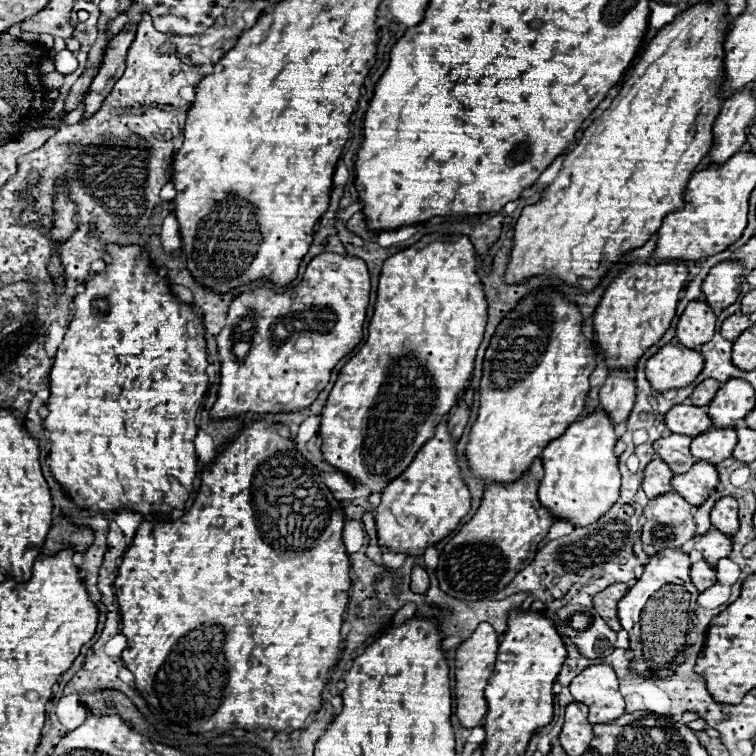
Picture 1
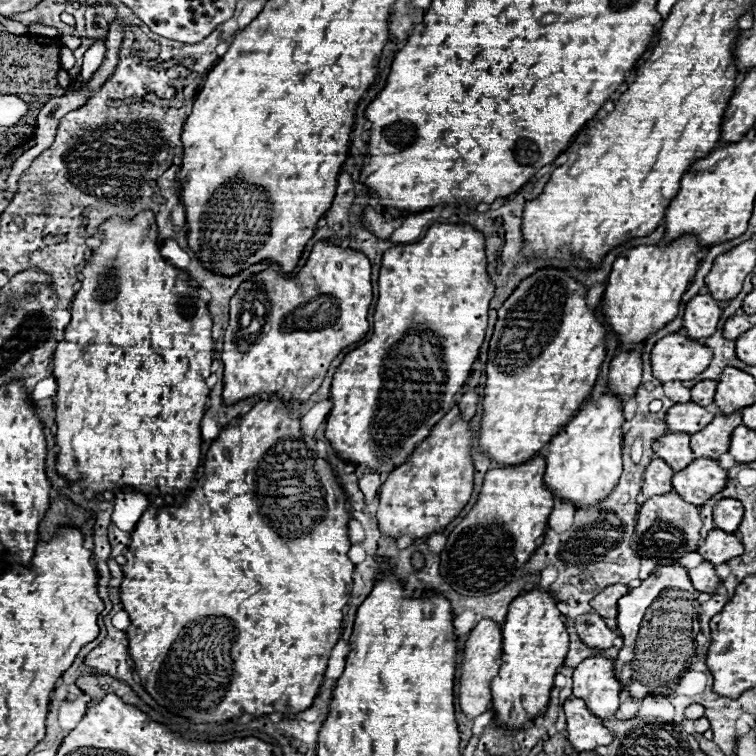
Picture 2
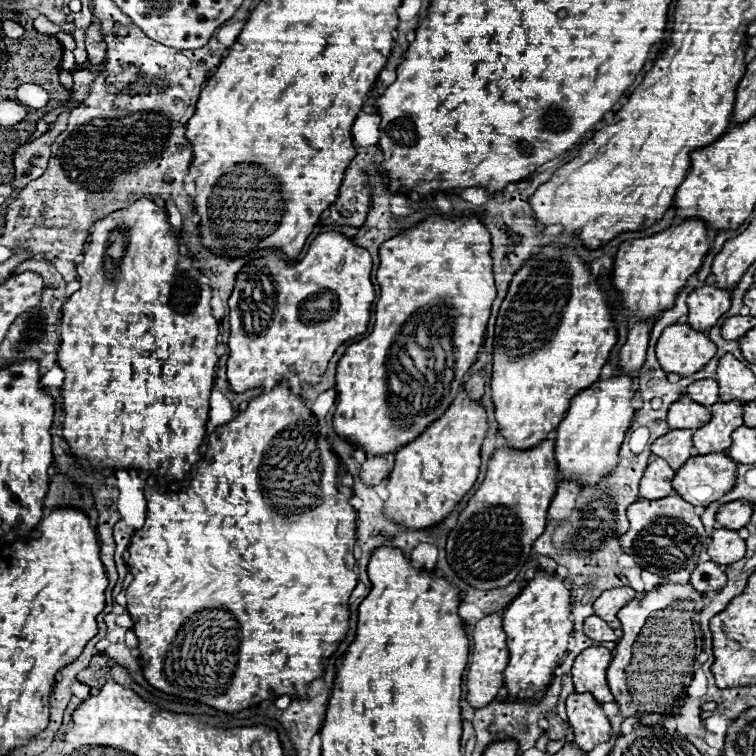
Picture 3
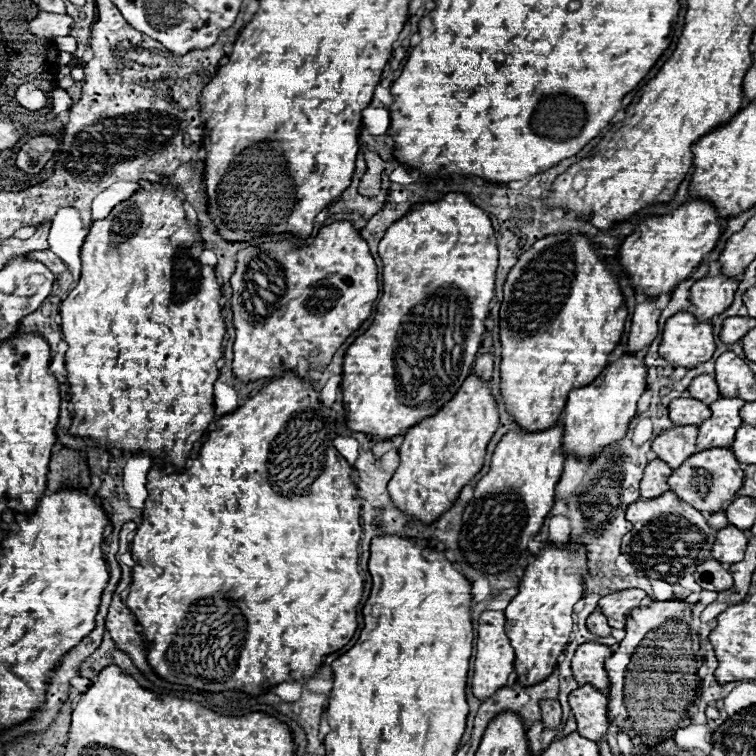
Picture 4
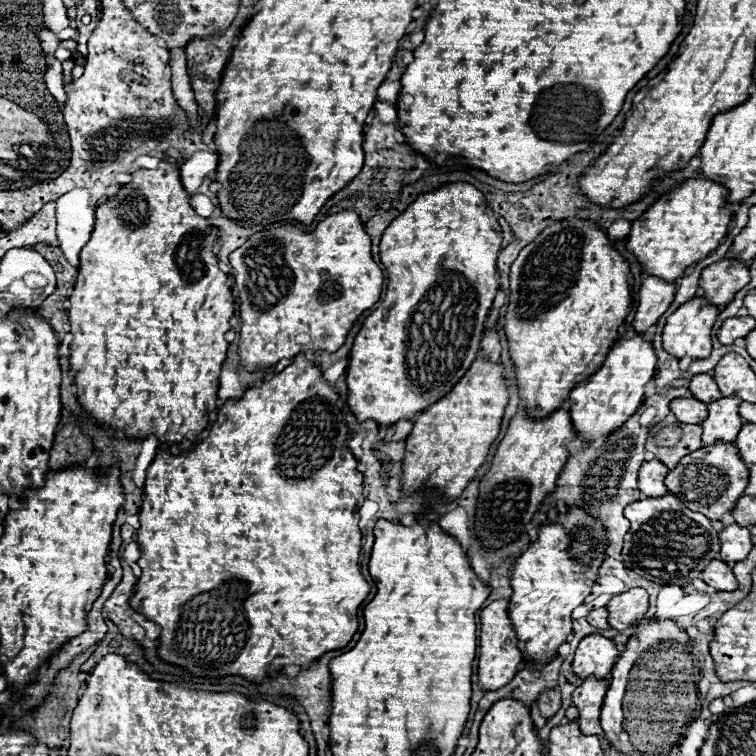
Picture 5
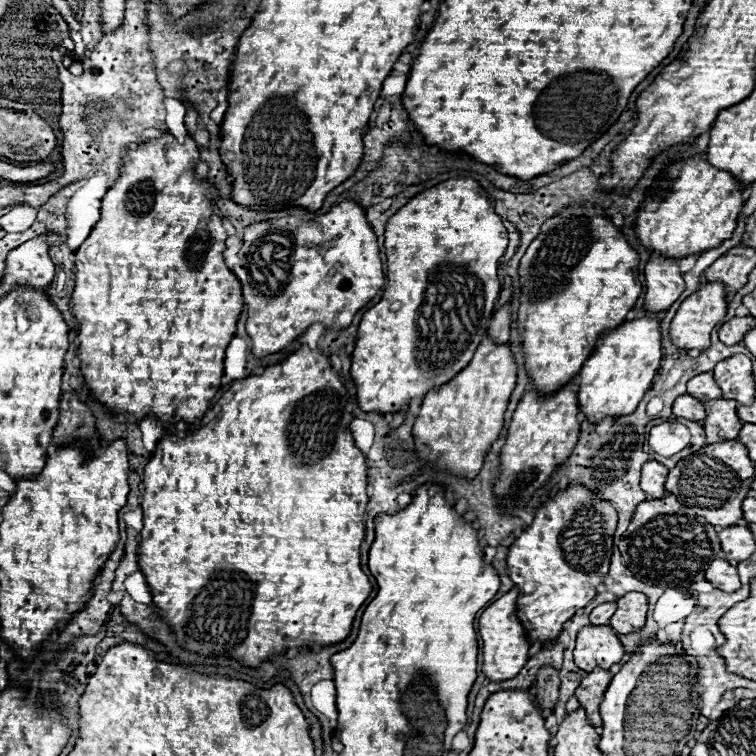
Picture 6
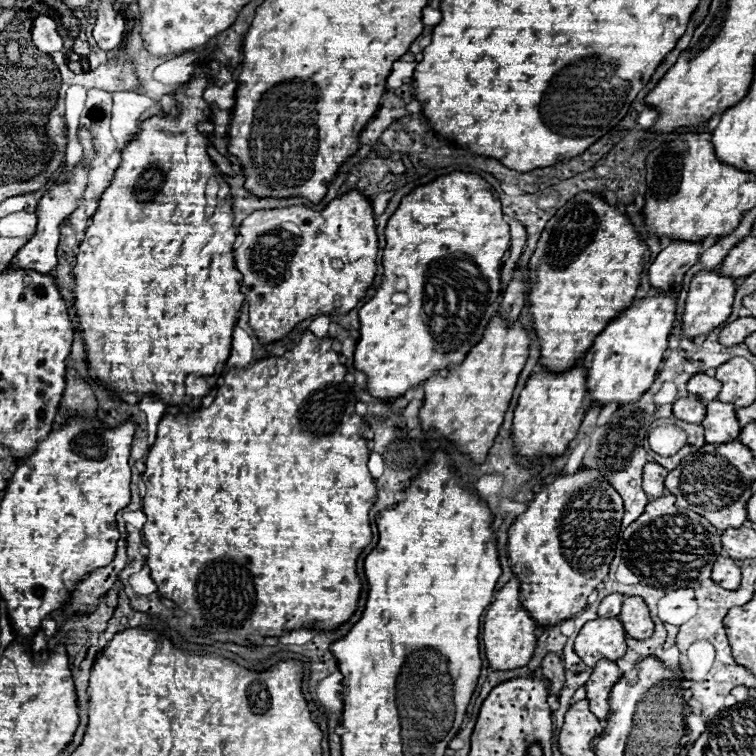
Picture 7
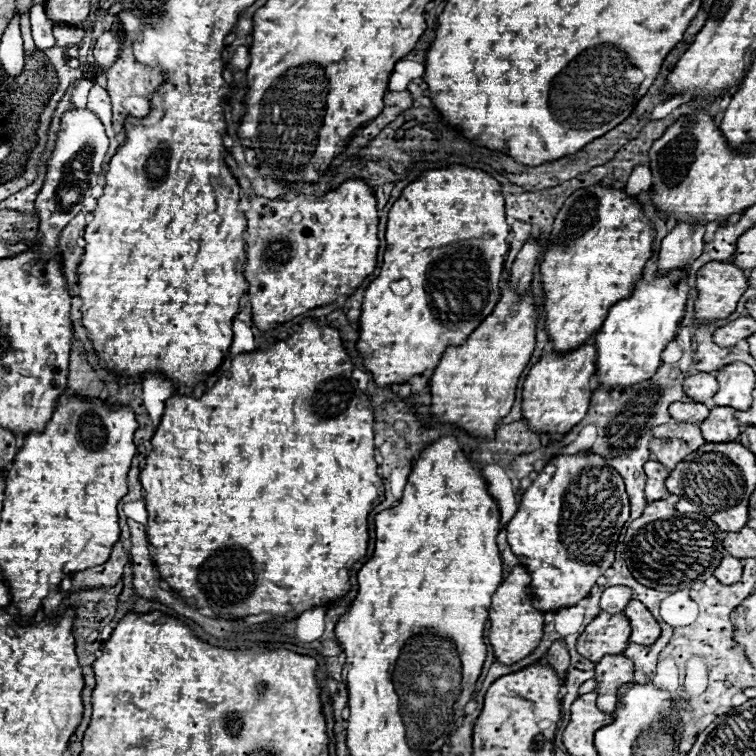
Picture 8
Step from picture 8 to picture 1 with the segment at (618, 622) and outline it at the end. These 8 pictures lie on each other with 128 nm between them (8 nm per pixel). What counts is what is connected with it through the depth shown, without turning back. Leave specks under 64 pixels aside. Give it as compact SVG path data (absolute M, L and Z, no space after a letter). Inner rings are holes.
M608 664L590 666L578 674L570 684L570 692L576 702L590 708L592 724L612 724L620 718L624 708L624 698L618 692L618 678Z

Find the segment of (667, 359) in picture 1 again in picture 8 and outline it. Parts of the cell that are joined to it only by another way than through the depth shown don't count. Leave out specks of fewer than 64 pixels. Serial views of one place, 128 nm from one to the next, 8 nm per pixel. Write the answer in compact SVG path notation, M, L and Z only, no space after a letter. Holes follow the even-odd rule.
M708 262L696 274L698 298L694 302L694 320L698 324L708 320L728 318L746 292L744 272L726 262Z

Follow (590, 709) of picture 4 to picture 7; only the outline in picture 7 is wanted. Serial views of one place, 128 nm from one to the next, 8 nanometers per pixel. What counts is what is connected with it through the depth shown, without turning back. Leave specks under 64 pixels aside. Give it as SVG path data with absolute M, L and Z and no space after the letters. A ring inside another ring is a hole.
M600 660L594 666L590 680L584 684L586 698L590 702L590 710L598 720L604 720L606 714L608 714L608 694L610 694L612 686L618 682L620 674L622 672L618 670L616 662Z

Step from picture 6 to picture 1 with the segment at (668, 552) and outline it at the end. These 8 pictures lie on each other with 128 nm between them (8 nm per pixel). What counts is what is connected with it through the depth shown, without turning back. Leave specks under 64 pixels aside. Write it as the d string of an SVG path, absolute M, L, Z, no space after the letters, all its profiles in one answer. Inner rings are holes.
M676 492L662 494L658 498L652 498L648 506L644 508L646 524L642 530L642 542L652 544L656 550L662 548L680 548L686 540L690 540L696 534L696 524L692 518L692 506Z

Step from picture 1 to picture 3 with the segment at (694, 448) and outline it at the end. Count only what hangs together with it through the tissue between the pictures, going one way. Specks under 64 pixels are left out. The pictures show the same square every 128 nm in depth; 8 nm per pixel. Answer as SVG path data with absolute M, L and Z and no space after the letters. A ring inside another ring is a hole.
M716 402L712 406L712 420L694 434L694 446L700 454L724 452L730 448L730 434L742 426L740 402Z

